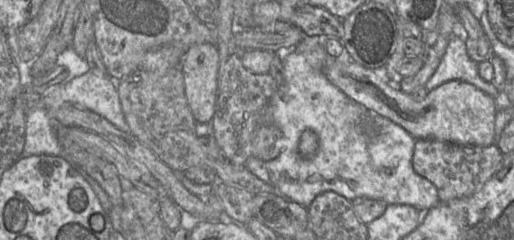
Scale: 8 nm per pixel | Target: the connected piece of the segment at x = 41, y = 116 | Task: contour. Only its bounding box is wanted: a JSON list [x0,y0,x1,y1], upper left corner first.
[23,107,64,157]

